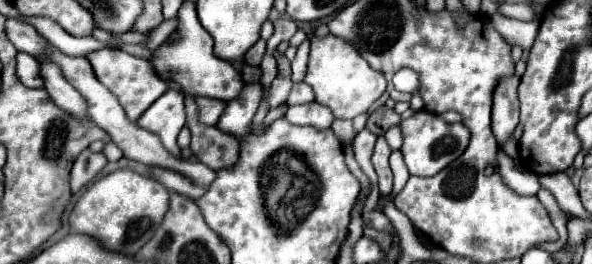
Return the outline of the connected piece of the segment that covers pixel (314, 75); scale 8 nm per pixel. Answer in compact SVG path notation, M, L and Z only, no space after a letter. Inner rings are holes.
M310 35L310 57L304 81L314 89L316 101L326 105L336 119L354 119L358 113L364 113L386 89L384 75L374 71L350 43L334 35Z

